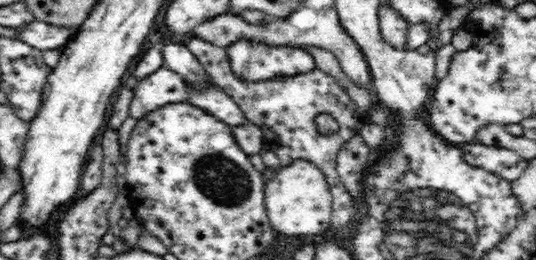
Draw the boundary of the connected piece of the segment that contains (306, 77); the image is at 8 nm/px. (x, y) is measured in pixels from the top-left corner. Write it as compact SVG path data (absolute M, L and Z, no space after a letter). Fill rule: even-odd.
M189 37L185 47L198 59L204 70L210 75L214 85L224 90L244 113L246 120L257 125L263 131L263 149L272 150L279 157L279 166L290 166L298 159L312 162L322 171L328 181L329 191L336 195L331 226L340 231L343 243L350 243L356 235L356 208L352 195L340 180L337 171L337 153L341 147L356 134L359 128L369 122L368 113L364 112L351 99L349 91L333 75L328 75L317 67L314 71L300 75L274 77L250 83L233 73L229 63L227 49L217 47L198 37ZM322 113L328 113L338 123L338 131L322 135L316 129L314 119Z

